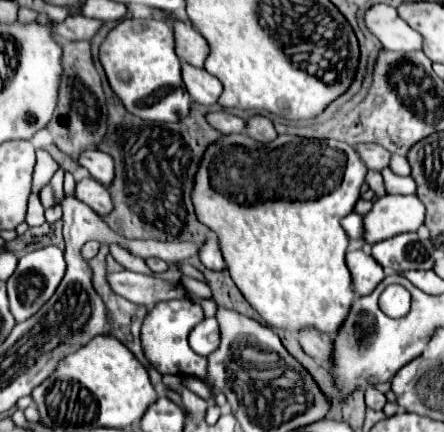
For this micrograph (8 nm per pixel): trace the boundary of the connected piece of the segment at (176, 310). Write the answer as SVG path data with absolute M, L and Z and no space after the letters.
M162 301L154 309L148 311L144 319L144 329L142 329L142 345L144 345L144 355L152 359L156 369L180 377L200 377L204 379L208 375L208 359L200 357L194 353L188 345L188 333L190 329L204 319L204 311L198 301Z

